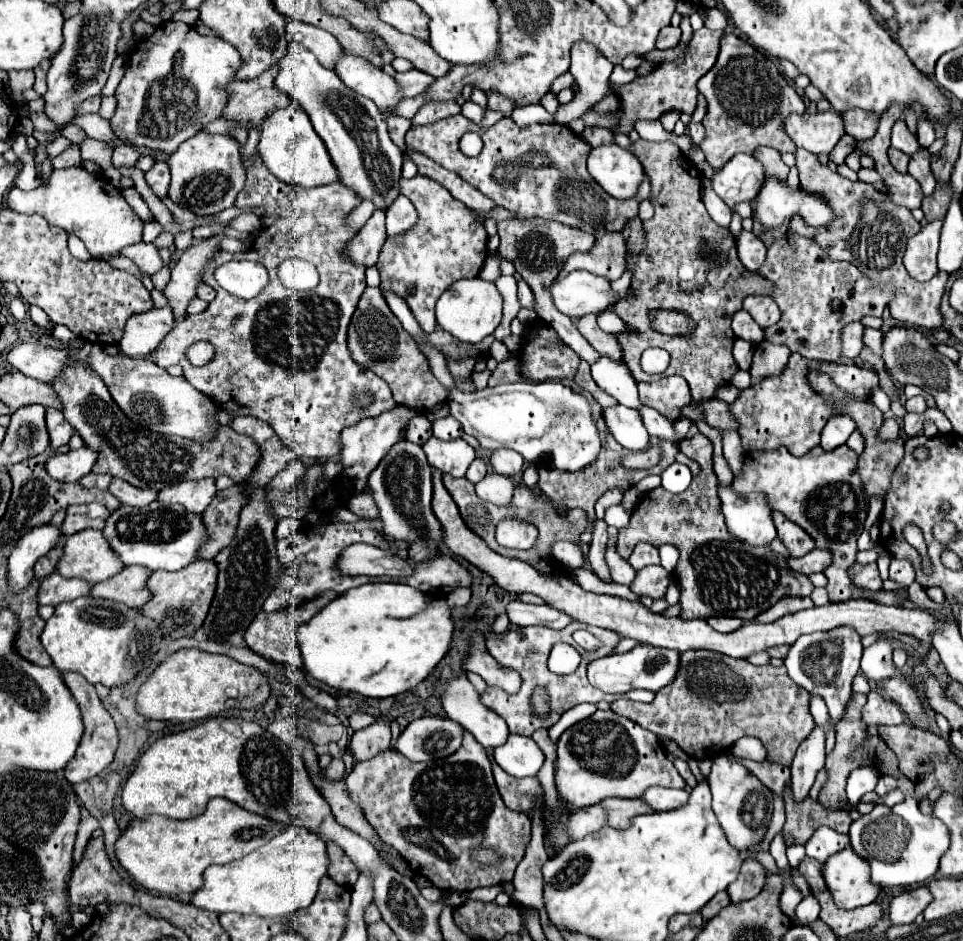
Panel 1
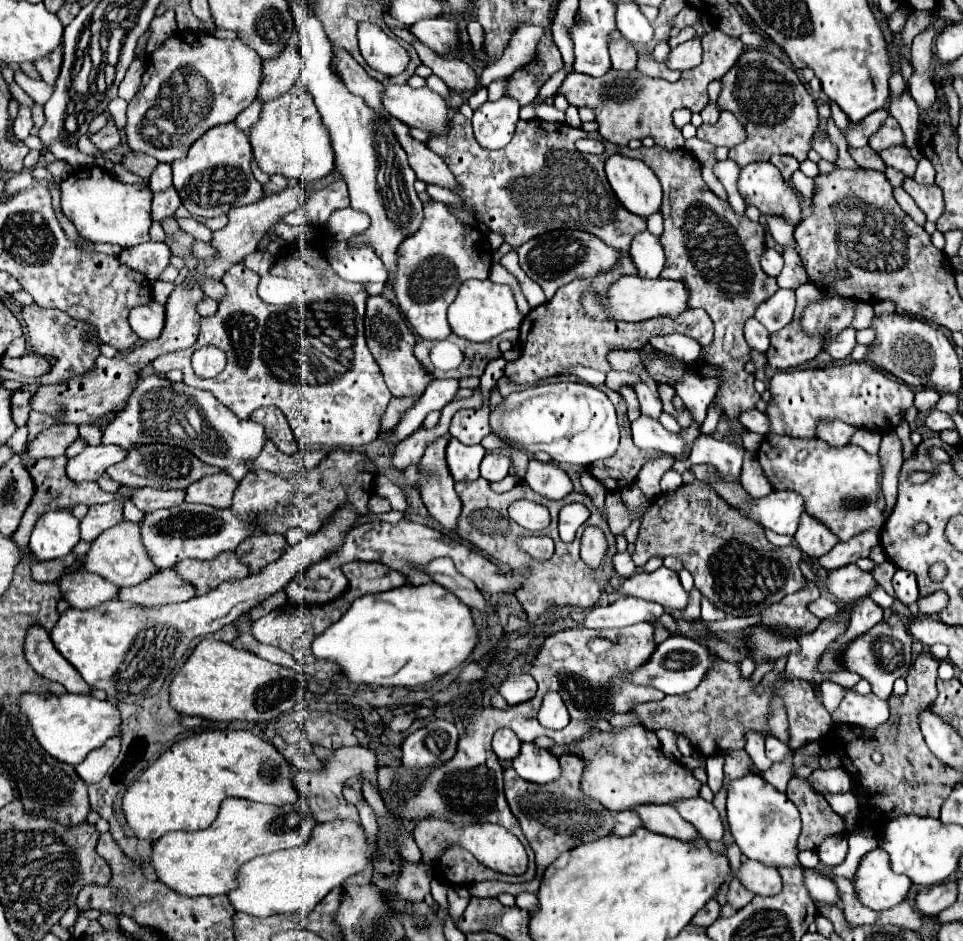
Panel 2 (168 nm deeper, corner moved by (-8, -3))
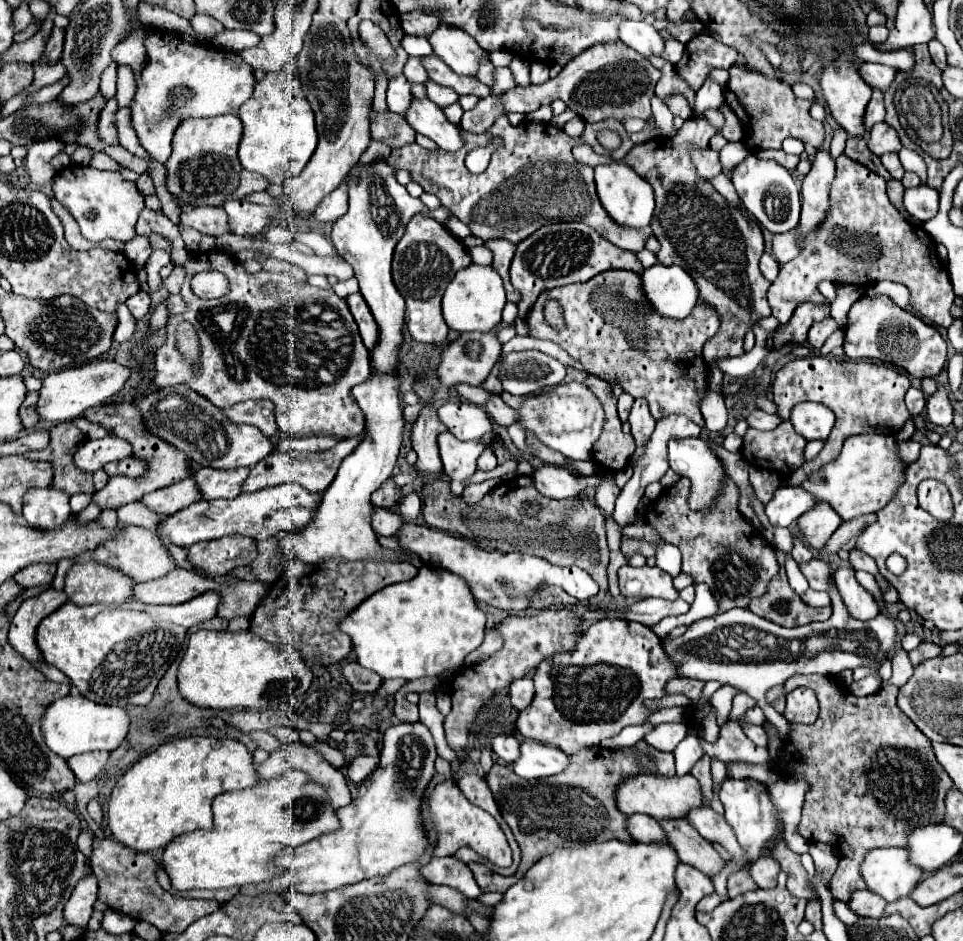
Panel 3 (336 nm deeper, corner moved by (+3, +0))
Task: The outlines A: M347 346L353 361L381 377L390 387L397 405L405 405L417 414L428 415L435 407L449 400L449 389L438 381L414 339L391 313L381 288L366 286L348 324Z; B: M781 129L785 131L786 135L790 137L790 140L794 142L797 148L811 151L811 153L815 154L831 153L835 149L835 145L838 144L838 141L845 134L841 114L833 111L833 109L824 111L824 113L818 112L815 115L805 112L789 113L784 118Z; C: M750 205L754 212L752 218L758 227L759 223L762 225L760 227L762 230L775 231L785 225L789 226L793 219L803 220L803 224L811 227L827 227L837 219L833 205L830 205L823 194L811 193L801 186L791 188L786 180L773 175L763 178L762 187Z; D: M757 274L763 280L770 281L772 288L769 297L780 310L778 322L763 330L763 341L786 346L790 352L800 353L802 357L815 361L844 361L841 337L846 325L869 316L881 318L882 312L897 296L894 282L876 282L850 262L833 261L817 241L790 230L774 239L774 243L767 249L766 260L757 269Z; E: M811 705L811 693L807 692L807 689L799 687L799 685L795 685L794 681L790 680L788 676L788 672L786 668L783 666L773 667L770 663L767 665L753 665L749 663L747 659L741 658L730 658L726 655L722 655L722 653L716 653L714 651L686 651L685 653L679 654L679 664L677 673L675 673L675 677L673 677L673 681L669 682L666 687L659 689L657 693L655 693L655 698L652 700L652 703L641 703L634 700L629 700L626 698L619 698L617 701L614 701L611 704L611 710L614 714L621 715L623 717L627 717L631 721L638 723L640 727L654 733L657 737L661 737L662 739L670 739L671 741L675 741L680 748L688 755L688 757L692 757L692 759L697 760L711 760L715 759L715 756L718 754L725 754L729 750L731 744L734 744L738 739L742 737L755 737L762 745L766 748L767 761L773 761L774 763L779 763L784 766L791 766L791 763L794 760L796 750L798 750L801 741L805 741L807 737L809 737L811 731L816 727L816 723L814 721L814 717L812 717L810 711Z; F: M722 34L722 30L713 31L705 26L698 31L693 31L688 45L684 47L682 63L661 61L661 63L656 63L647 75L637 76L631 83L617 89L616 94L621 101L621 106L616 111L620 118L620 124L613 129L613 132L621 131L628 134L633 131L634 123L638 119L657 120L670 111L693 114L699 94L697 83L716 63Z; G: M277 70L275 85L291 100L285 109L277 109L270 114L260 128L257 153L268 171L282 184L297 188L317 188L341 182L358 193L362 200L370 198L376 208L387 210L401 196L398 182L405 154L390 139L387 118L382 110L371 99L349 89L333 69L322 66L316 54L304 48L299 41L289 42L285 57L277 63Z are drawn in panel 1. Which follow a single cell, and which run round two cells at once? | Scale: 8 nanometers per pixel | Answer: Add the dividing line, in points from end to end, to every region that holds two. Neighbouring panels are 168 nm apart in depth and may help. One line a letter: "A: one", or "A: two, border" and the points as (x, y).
A: one
B: one
C: one
D: one
E: one
F: one
G: two, border (291, 100), (294, 99), (309, 118), (313, 130), (321, 139), (337, 170), (340, 181)

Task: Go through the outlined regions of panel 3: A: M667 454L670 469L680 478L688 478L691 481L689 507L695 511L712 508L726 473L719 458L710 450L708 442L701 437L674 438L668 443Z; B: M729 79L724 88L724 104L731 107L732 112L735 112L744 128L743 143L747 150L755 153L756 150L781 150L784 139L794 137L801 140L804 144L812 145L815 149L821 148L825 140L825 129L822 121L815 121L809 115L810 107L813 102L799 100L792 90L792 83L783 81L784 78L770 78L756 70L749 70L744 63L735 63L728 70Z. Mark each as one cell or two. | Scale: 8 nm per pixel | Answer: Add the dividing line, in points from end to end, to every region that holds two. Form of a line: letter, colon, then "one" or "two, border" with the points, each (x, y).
A: one
B: one

